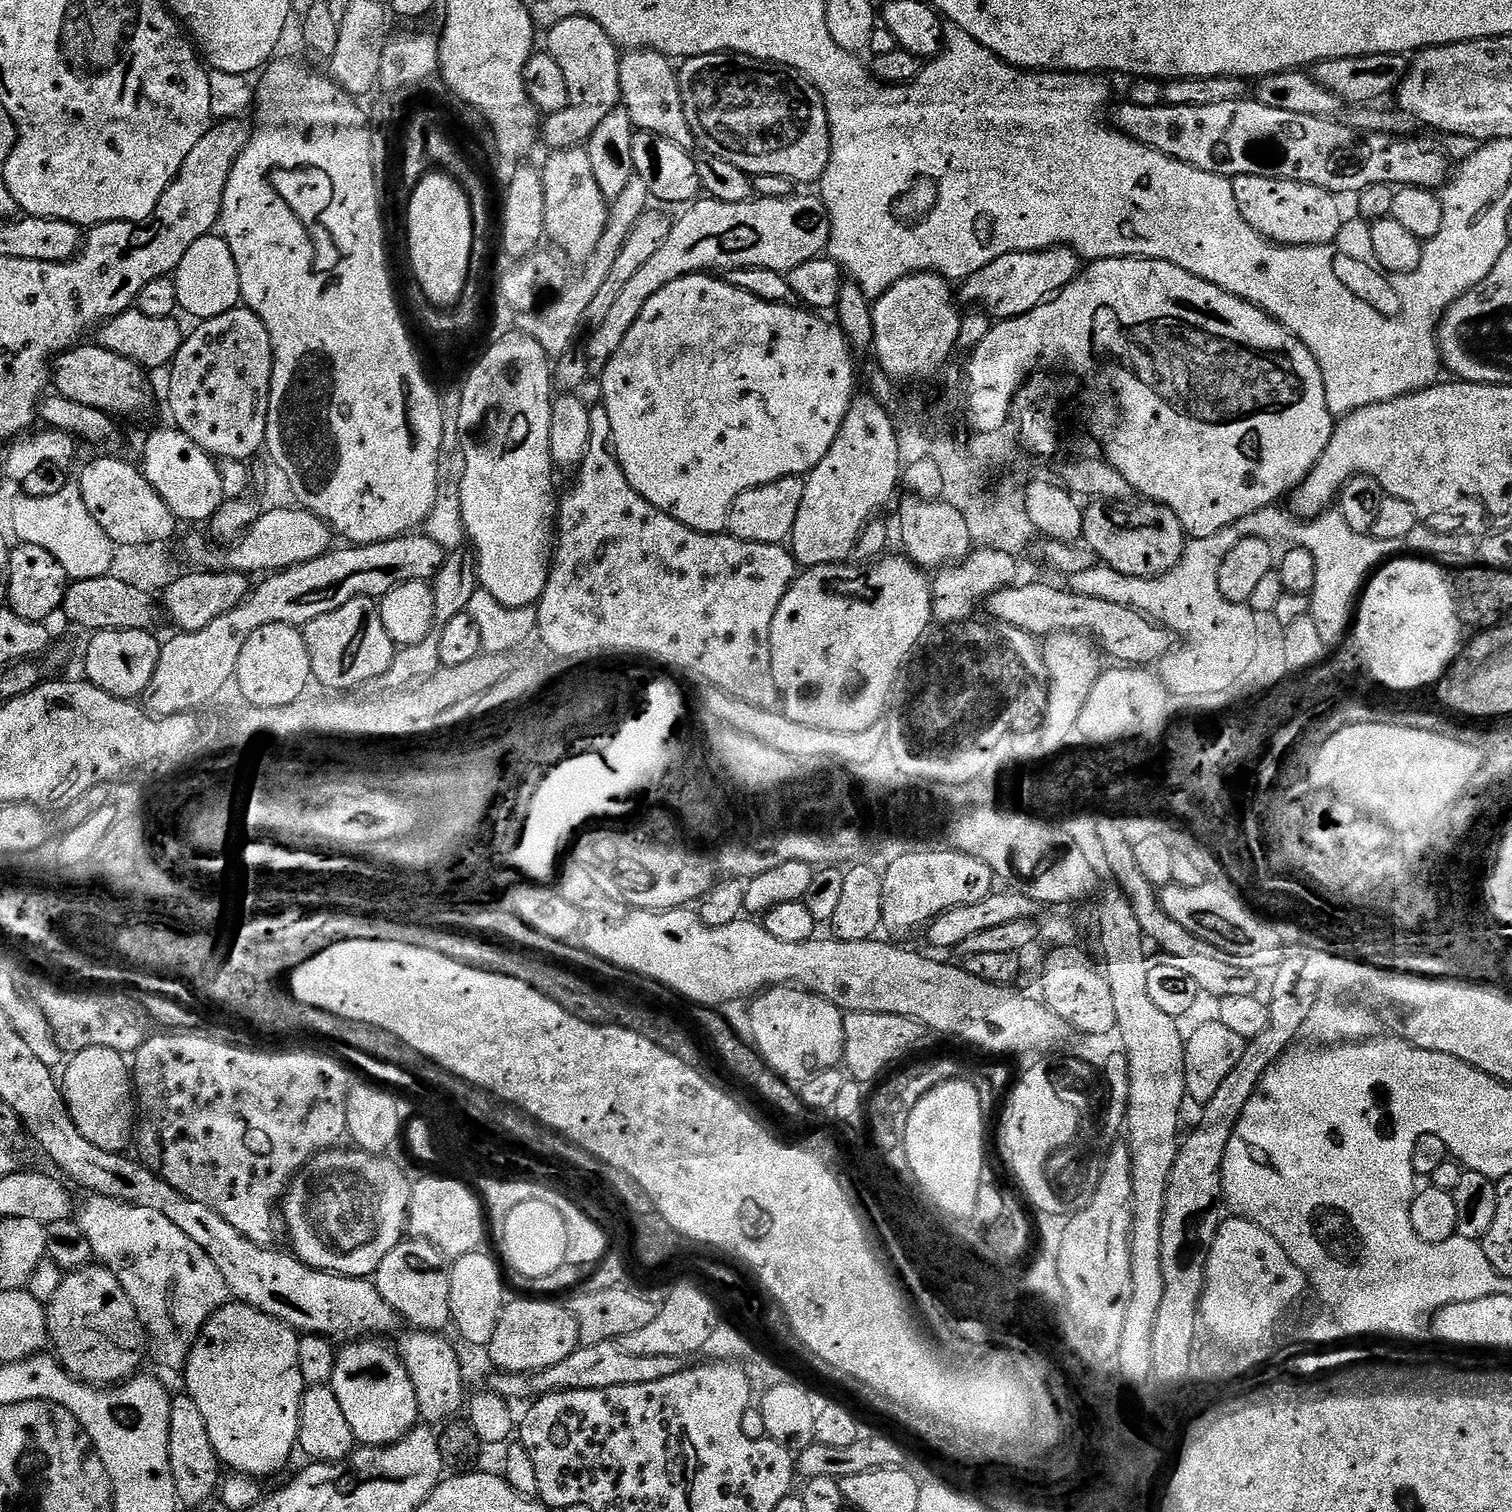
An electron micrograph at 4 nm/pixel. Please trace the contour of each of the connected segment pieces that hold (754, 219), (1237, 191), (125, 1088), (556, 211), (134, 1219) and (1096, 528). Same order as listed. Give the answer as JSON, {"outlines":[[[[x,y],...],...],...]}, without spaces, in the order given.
{"outlines":[[[[819,195],[799,196],[760,196],[746,202],[722,202],[711,198],[700,198],[689,203],[683,209],[684,212],[679,217],[675,217],[670,234],[662,246],[658,246],[658,251],[654,253],[637,271],[626,286],[614,298],[614,304],[610,306],[606,316],[602,318],[600,324],[591,329],[592,337],[588,340],[586,355],[593,365],[603,366],[608,363],[609,358],[617,352],[626,338],[630,334],[630,326],[642,314],[642,306],[658,294],[670,282],[674,282],[679,276],[691,276],[703,273],[705,270],[723,270],[726,268],[769,268],[775,272],[785,274],[792,272],[807,260],[819,257],[827,249],[830,238],[830,218],[823,200]]],[[[1238,176],[1232,180],[1232,189],[1242,218],[1277,244],[1329,244],[1340,229],[1339,199],[1324,188],[1265,176]]],[[[82,1048],[75,1053],[72,1061],[67,1061],[68,1069],[62,1076],[62,1091],[64,1100],[68,1103],[68,1113],[71,1114],[73,1122],[78,1130],[94,1146],[98,1146],[107,1152],[123,1153],[128,1143],[133,1143],[134,1129],[138,1124],[138,1105],[134,1095],[134,1081],[130,1071],[130,1064],[125,1053],[113,1048]]],[[[583,147],[561,148],[551,155],[540,172],[546,204],[544,230],[547,239],[552,239],[551,243],[556,248],[568,251],[577,258],[585,258],[594,252],[598,240],[602,238],[608,223],[609,205],[601,195]]],[[[115,1196],[89,1197],[80,1216],[78,1212],[78,1223],[90,1242],[93,1257],[109,1268],[126,1290],[161,1366],[183,1369],[208,1319],[229,1303],[226,1278],[210,1262],[206,1250],[186,1238],[166,1214]]],[[[1096,502],[1094,506],[1083,509],[1084,534],[1082,539],[1089,543],[1096,552],[1097,557],[1105,565],[1128,576],[1153,577],[1168,571],[1175,566],[1176,561],[1182,555],[1186,533],[1182,522],[1164,504],[1155,502],[1140,502],[1144,504],[1132,504],[1133,502]]]]}

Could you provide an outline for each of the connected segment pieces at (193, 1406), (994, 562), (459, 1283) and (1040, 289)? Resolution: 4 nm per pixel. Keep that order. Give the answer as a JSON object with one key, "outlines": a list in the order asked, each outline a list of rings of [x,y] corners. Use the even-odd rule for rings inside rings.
{"outlines":[[[[187,1394],[177,1395],[172,1402],[172,1413],[170,1414],[170,1466],[172,1467],[172,1477],[176,1487],[176,1499],[181,1505],[189,1504],[196,1508],[199,1504],[204,1504],[208,1499],[217,1495],[222,1483],[222,1465],[216,1457],[214,1446],[210,1446],[210,1434],[206,1434],[206,1421],[202,1418],[202,1413],[198,1411],[198,1402],[194,1402]]],[[[977,547],[959,562],[945,565],[937,569],[932,580],[932,615],[933,619],[940,622],[958,622],[970,612],[976,599],[987,597],[991,592],[996,592],[1002,587],[1007,587],[1019,576],[1017,557],[1004,550],[989,547]]],[[[477,1250],[457,1256],[450,1264],[450,1310],[451,1323],[456,1324],[460,1336],[468,1344],[487,1346],[492,1343],[494,1332],[500,1321],[506,1303],[504,1280],[500,1277],[500,1268],[484,1253]]],[[[1056,245],[1041,252],[1011,252],[979,268],[961,283],[962,296],[968,302],[980,302],[995,319],[1012,319],[1036,309],[1054,296],[1077,275],[1082,262],[1072,248]]]]}

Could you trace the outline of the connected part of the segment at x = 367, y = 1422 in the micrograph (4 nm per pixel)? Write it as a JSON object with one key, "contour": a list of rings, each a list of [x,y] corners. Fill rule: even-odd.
{"contour":[[[365,1338],[348,1342],[339,1349],[334,1374],[330,1381],[332,1393],[338,1398],[338,1406],[342,1406],[342,1414],[346,1414],[346,1422],[350,1422],[350,1430],[354,1430],[357,1441],[369,1448],[386,1448],[398,1444],[420,1420],[418,1398],[414,1392],[414,1382],[410,1382],[410,1374],[404,1369],[404,1361],[395,1351],[392,1352],[376,1338]]]}

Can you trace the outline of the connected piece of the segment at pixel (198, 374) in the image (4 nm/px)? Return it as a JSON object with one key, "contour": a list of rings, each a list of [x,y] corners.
{"contour":[[[237,306],[233,310],[226,311],[222,315],[212,317],[208,320],[199,321],[196,328],[183,339],[179,350],[174,355],[170,363],[170,382],[168,384],[168,406],[174,418],[173,423],[180,431],[187,434],[191,440],[204,452],[217,459],[234,458],[235,460],[249,461],[259,449],[265,447],[265,432],[268,429],[269,416],[269,392],[270,382],[273,376],[273,348],[270,342],[269,331],[266,330],[265,323],[246,306]]]}

